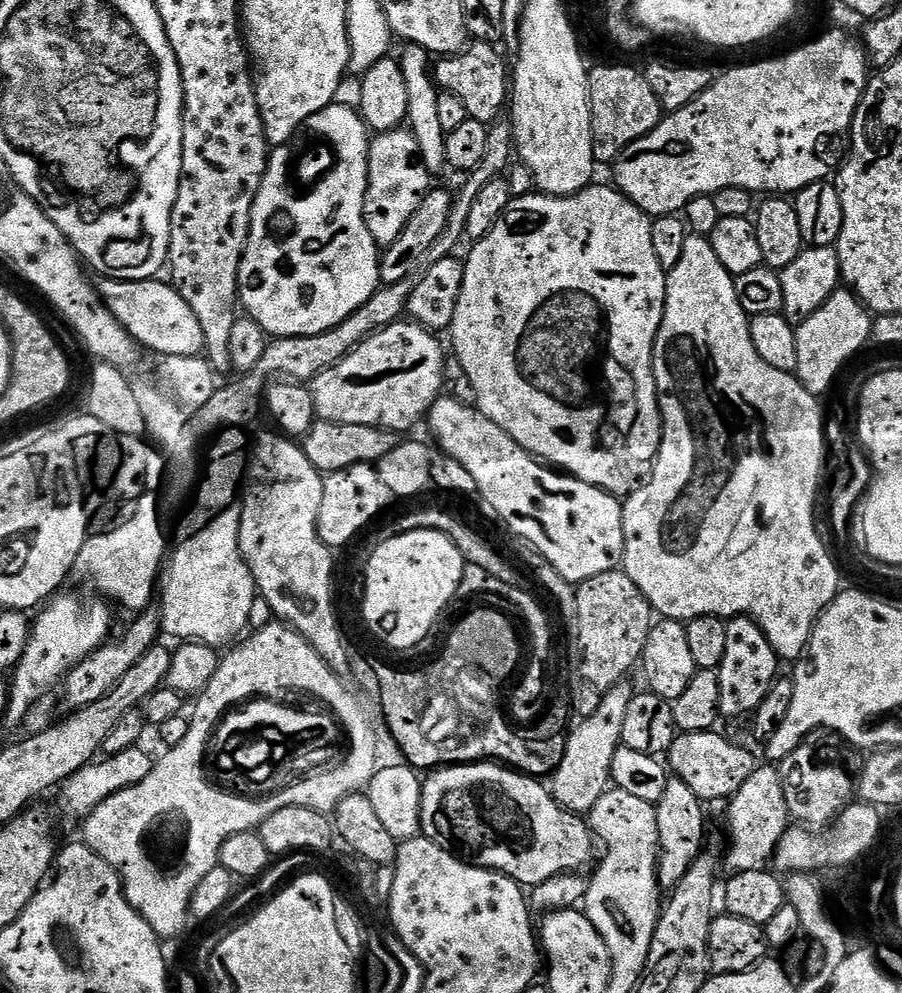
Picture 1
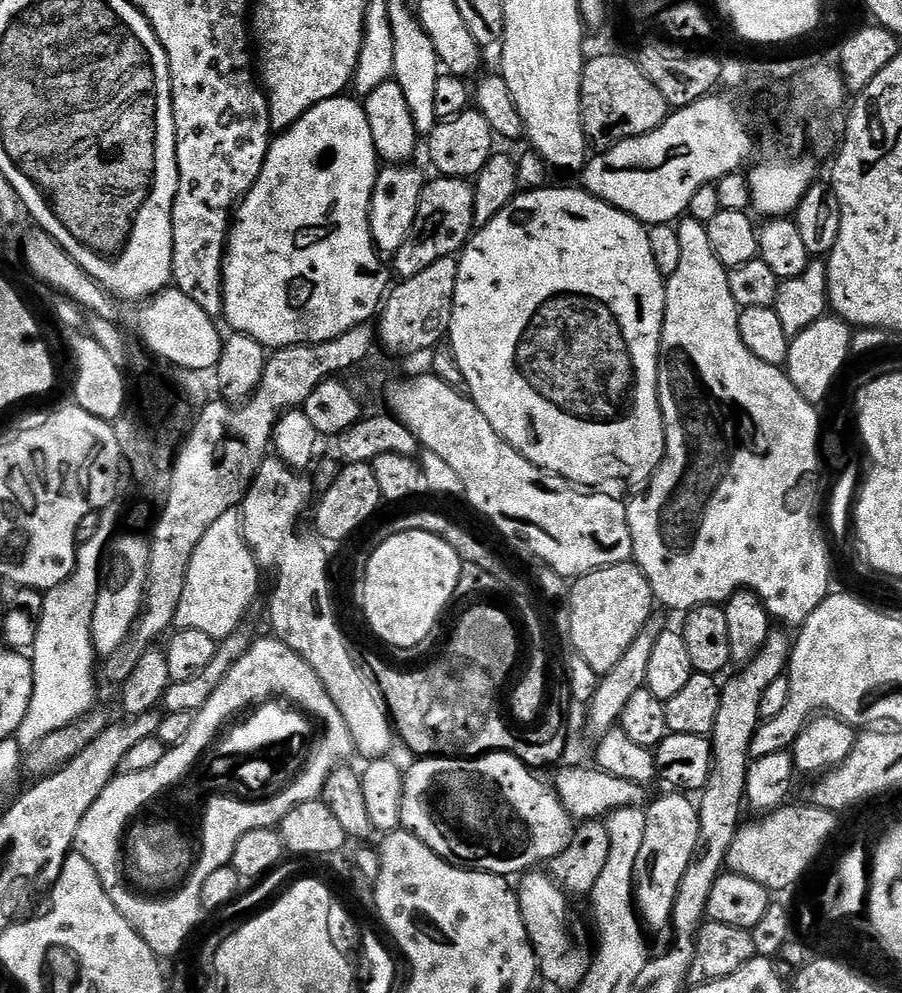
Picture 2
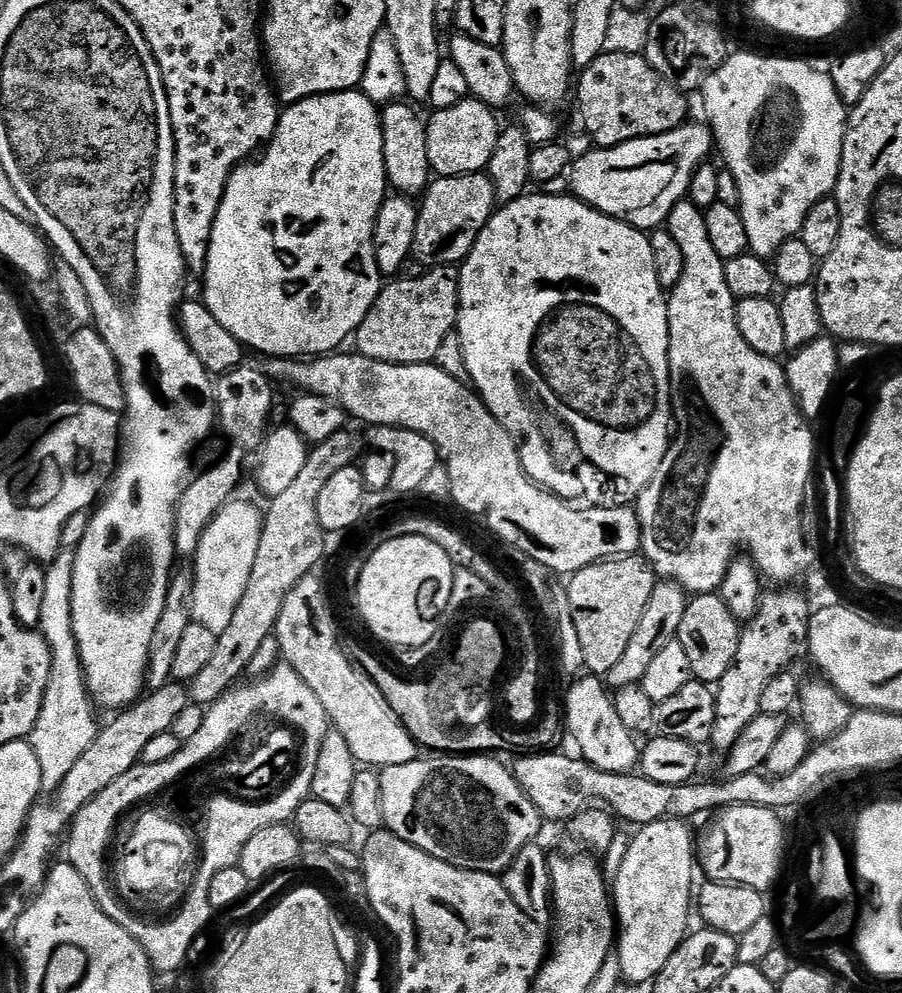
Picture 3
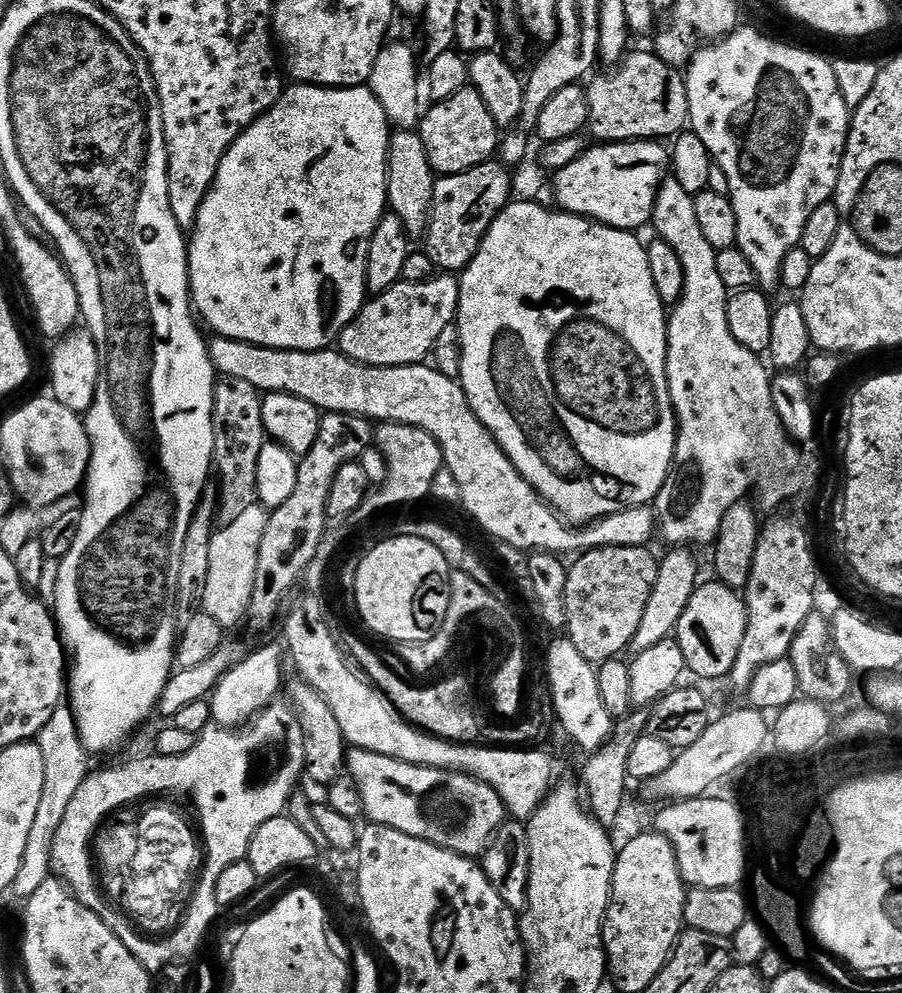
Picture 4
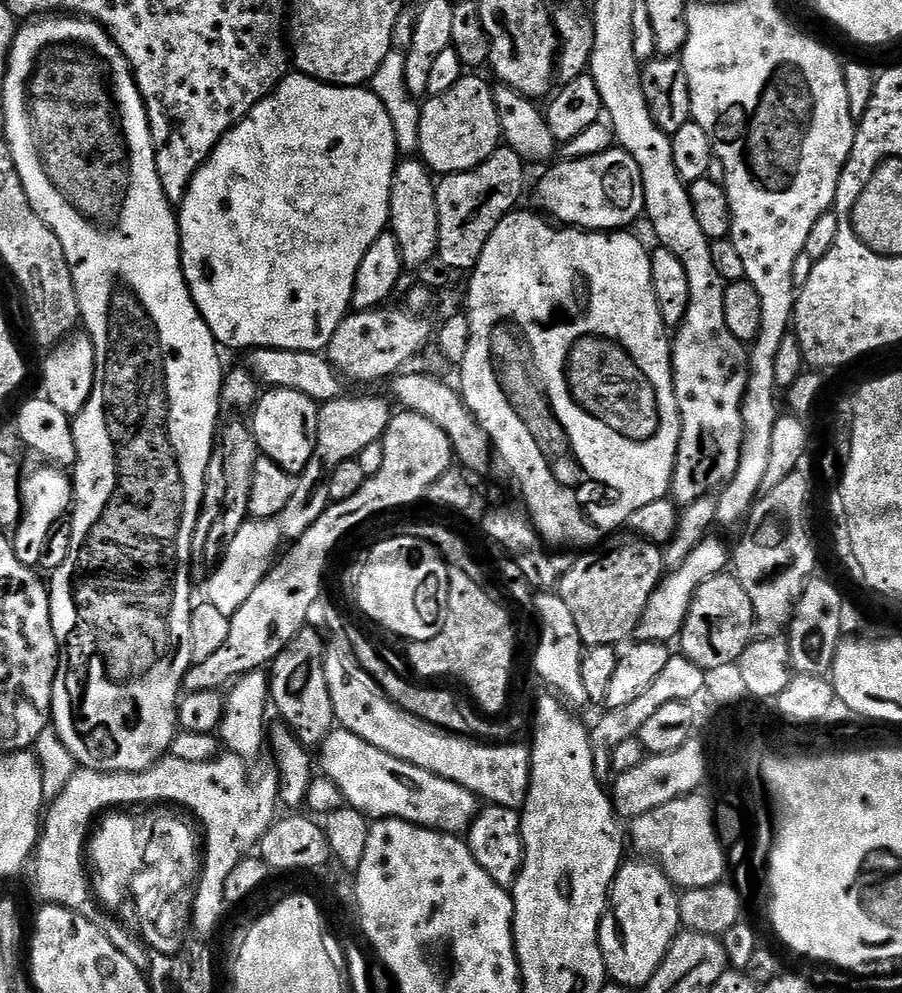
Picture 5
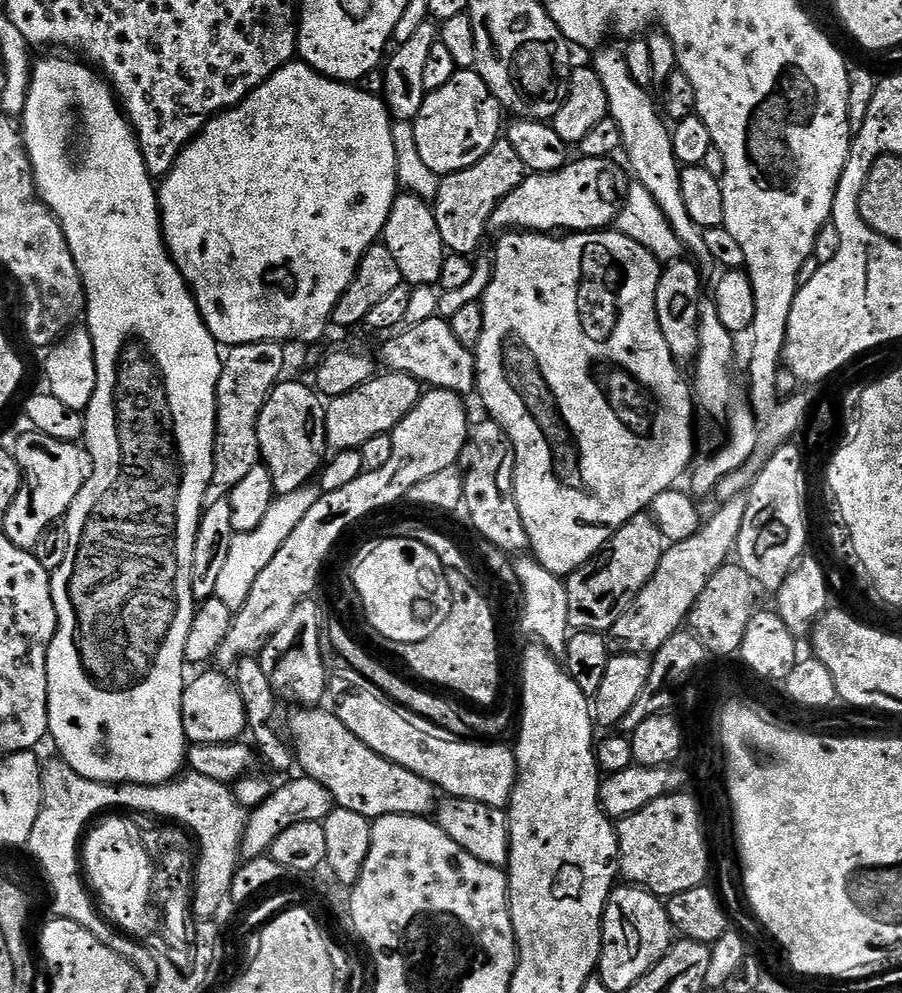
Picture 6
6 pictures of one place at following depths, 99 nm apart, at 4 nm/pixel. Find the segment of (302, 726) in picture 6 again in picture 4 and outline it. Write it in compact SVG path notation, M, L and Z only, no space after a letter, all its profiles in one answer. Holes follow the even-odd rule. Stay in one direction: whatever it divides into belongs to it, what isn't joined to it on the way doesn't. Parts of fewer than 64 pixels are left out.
M354 747L346 752L346 772L362 794L364 816L371 823L402 830L402 834L422 838L459 856L483 857L496 831L506 823L498 790L464 772L407 764Z

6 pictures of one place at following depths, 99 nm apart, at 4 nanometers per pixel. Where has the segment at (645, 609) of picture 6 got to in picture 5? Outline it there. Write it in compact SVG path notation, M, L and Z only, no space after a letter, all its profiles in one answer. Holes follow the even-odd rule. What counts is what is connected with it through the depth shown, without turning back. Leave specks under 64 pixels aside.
M710 536L702 541L687 556L686 562L678 569L673 569L654 590L654 594L636 626L634 636L637 641L668 644L679 637L697 587L710 577L723 575L729 567L732 557L730 548L714 537Z

